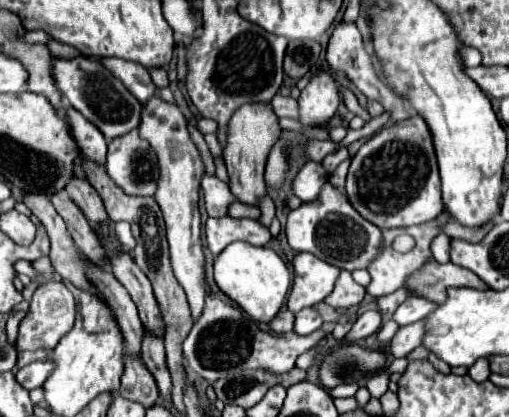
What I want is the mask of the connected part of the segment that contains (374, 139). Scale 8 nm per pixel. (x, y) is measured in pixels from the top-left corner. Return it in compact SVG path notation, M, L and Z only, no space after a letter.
M414 115L372 135L352 157L346 195L352 207L380 229L422 225L436 219L444 207L436 151L426 121Z

